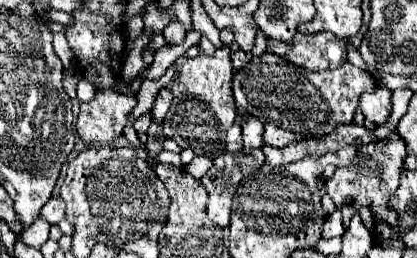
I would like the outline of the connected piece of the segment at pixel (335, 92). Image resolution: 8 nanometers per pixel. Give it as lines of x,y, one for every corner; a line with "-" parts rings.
266,51
260,57
252,57
252,61
234,73
236,121
242,121
242,113
258,117
266,129
264,143
284,147
310,137
328,135
338,125
350,123
358,109
358,97
376,87
378,79
372,73
352,67
348,61
338,69
308,73
308,69
290,65
286,59

